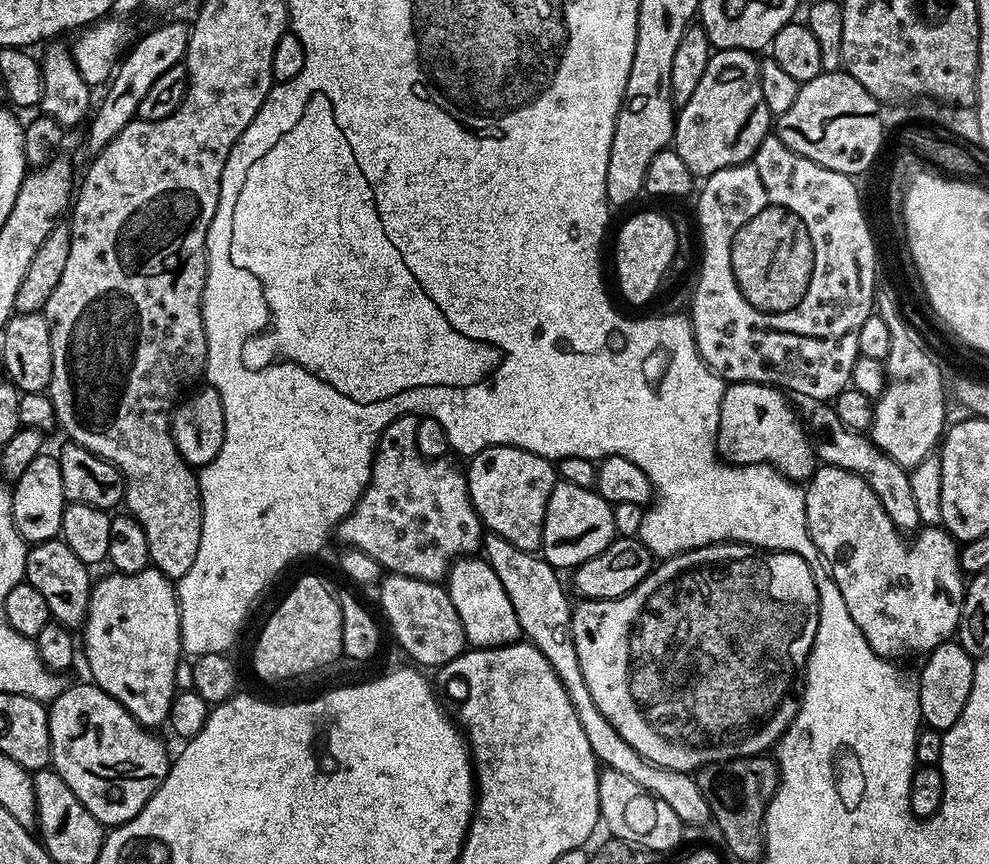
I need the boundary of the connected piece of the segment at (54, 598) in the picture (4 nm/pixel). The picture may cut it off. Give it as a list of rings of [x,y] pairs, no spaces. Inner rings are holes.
[[[63,539],[33,543],[28,549],[24,571],[26,583],[41,592],[42,598],[46,598],[52,620],[66,629],[79,629],[88,616],[88,603],[94,583],[93,577],[88,577],[88,572],[89,565],[83,564],[78,554],[74,554],[74,550],[64,544]]]

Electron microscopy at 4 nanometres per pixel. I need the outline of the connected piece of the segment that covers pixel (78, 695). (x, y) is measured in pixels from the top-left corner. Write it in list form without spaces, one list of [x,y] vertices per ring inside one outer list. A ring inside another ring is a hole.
[[[91,682],[69,683],[56,700],[47,705],[50,722],[51,767],[74,790],[78,802],[94,814],[99,824],[119,826],[130,822],[150,802],[150,798],[162,786],[170,767],[168,748],[156,737],[151,728],[144,727],[126,711],[110,694],[106,694]]]

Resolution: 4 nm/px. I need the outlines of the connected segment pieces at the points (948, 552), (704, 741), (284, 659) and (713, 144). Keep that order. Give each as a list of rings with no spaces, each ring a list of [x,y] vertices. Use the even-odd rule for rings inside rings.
[[[817,467],[816,471],[812,473],[811,480],[807,481],[806,487],[803,489],[803,494],[804,524],[810,526],[810,538],[818,545],[821,561],[827,564],[828,571],[834,574],[834,582],[842,594],[843,600],[846,601],[846,606],[850,609],[850,618],[854,618],[854,623],[858,626],[858,630],[862,630],[862,638],[866,638],[866,642],[870,642],[870,646],[878,655],[885,658],[896,658],[892,656],[904,656],[907,652],[927,654],[933,648],[937,648],[938,645],[949,643],[957,635],[957,628],[960,624],[960,611],[964,604],[966,576],[960,566],[960,553],[958,551],[957,541],[953,540],[944,531],[943,527],[921,527],[909,539],[913,540],[907,544],[904,541],[907,540],[905,533],[899,532],[894,526],[894,522],[890,522],[890,518],[886,514],[886,510],[882,506],[878,494],[874,494],[874,490],[870,490],[870,486],[861,476],[855,476],[853,472],[847,472],[841,468]]]
[[[725,542],[722,544],[707,544],[701,548],[695,548],[689,552],[679,552],[676,556],[669,556],[663,562],[657,563],[652,572],[634,590],[630,590],[625,596],[619,596],[617,600],[586,600],[581,599],[572,609],[572,633],[574,634],[574,650],[578,650],[578,666],[582,666],[582,678],[586,678],[586,687],[590,690],[590,698],[594,698],[594,706],[602,710],[606,722],[618,730],[618,734],[631,748],[638,750],[642,758],[646,758],[651,764],[662,764],[670,770],[695,774],[708,764],[723,764],[725,760],[742,760],[745,756],[759,756],[767,753],[780,739],[780,735],[787,730],[790,722],[796,716],[800,708],[800,691],[804,679],[804,668],[808,665],[808,655],[814,646],[814,634],[818,630],[818,586],[814,586],[814,574],[812,565],[807,564],[804,557],[798,554],[782,554],[779,550],[765,550],[742,546],[739,542]]]
[[[304,576],[265,622],[252,652],[252,668],[264,680],[288,680],[326,667],[341,652],[342,614],[333,589],[316,576]]]
[[[721,48],[713,51],[710,62],[706,62],[706,70],[702,73],[690,102],[686,102],[686,106],[677,111],[674,147],[693,177],[707,178],[718,170],[738,166],[750,159],[754,150],[758,150],[758,146],[762,146],[764,139],[770,135],[773,124],[773,114],[766,106],[766,98],[762,94],[760,60],[741,48]]]

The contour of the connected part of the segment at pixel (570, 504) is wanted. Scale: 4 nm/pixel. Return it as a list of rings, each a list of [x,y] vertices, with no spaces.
[[[558,482],[546,502],[542,530],[542,558],[557,570],[575,570],[582,562],[602,554],[617,539],[612,505],[591,488]]]

